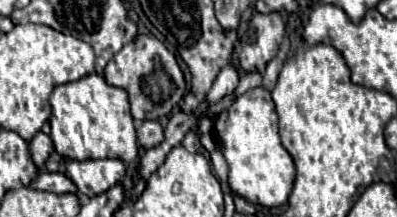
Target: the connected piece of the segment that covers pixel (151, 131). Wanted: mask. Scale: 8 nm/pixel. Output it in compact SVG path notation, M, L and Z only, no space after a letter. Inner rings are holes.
M143 121L137 127L137 143L145 149L153 149L163 141L163 127L157 121Z

